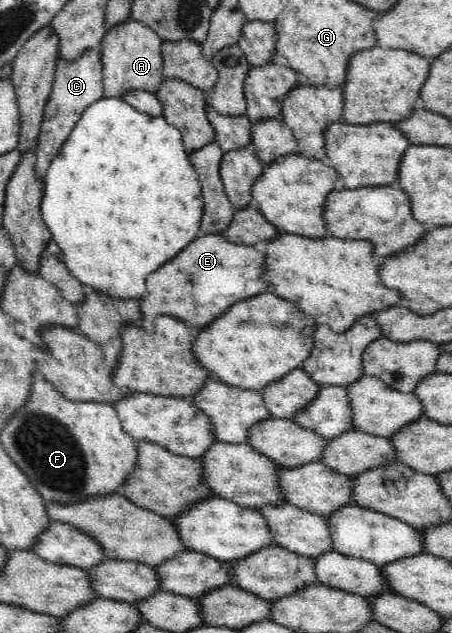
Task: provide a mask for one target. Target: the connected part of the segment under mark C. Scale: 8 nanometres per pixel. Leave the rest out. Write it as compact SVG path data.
M95 49L83 52L74 60L65 60L63 56L56 57L55 81L51 96L44 107L41 127L38 140L36 141L36 166L35 172L39 178L45 177L47 169L50 168L51 161L60 153L63 142L71 135L72 129L82 116L82 113L89 107L104 98L103 66L100 60L100 51Z

